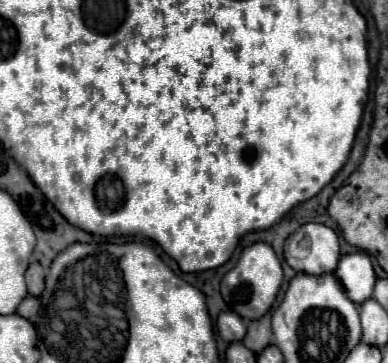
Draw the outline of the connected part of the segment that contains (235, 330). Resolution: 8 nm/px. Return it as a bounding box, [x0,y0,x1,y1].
[217,311,245,343]

